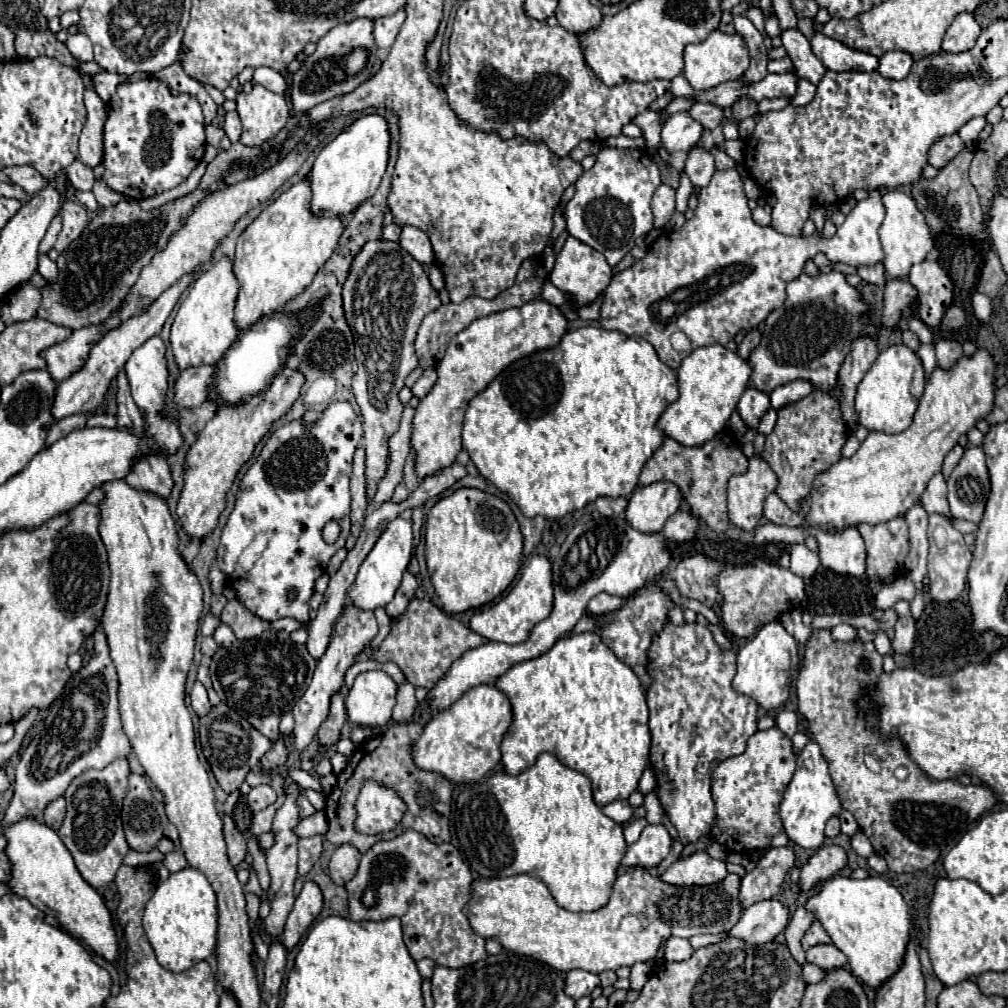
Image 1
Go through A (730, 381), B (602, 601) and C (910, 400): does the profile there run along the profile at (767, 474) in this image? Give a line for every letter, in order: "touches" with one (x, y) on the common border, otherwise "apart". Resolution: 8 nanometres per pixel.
A: apart
B: apart
C: apart

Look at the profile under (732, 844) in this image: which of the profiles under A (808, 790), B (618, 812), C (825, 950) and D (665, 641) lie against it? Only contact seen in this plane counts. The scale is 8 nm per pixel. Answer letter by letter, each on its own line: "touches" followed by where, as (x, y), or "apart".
A: touches (782, 794)
B: apart
C: apart
D: touches (712, 772)

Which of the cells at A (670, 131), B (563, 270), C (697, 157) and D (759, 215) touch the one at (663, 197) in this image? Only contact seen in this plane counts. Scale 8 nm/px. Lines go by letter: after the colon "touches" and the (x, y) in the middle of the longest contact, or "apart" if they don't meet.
A: apart
B: apart
C: apart
D: apart

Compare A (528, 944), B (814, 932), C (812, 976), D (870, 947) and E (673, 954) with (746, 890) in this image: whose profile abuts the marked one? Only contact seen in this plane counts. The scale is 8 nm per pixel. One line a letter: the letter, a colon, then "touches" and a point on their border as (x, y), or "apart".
A: touches (738, 894)
B: apart
C: apart
D: apart
E: apart

